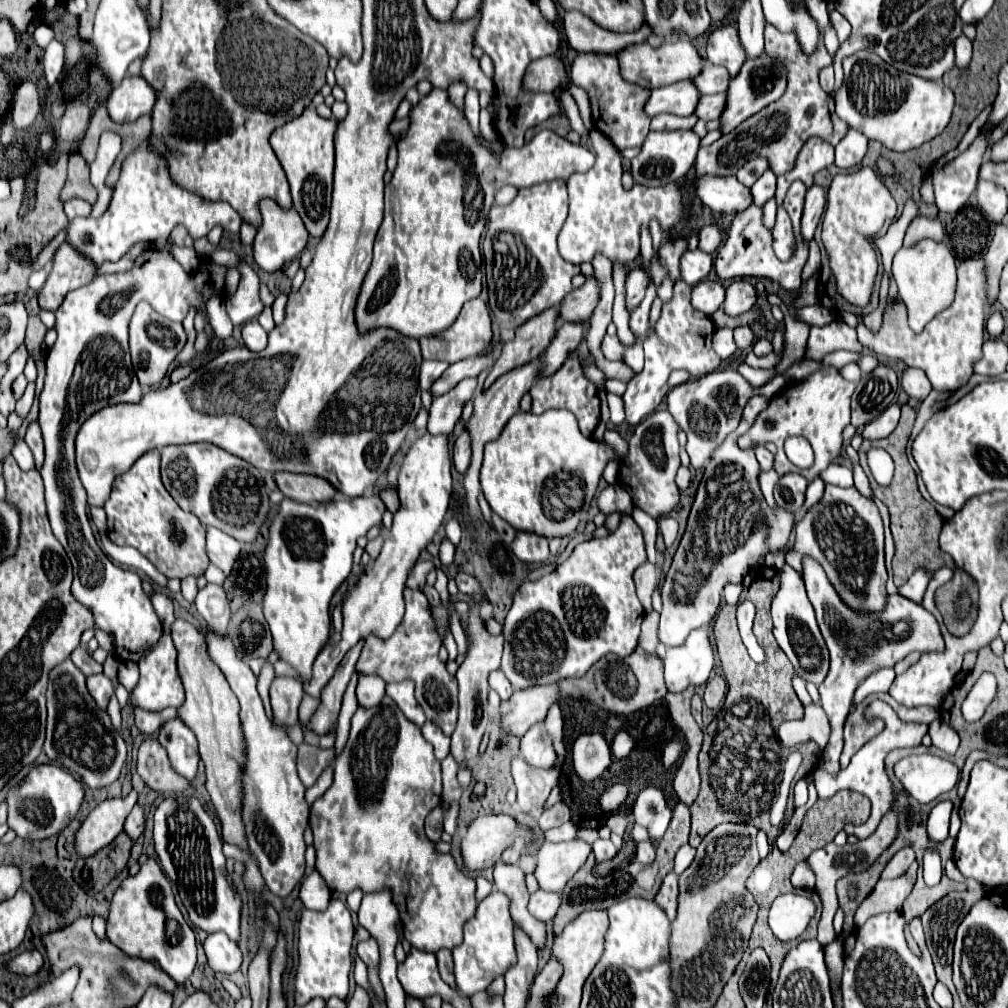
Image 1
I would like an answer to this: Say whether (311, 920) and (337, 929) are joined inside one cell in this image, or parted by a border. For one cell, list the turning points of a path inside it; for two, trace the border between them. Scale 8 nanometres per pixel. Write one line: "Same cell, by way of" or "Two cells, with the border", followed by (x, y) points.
Same cell, by way of (324, 929)

